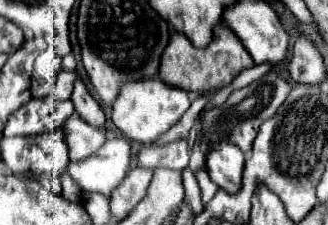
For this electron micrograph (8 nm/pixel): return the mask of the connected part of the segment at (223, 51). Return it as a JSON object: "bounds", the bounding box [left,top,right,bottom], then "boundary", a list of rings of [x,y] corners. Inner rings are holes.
{"bounds":[158,23,254,93],"boundary":[[[218,23],[214,29],[214,37],[206,47],[194,47],[188,37],[182,33],[172,33],[168,47],[160,57],[158,77],[168,81],[168,85],[178,85],[188,93],[216,93],[224,85],[228,85],[242,69],[252,67],[254,61],[250,53],[240,45],[240,39],[226,27],[226,23]]]}

